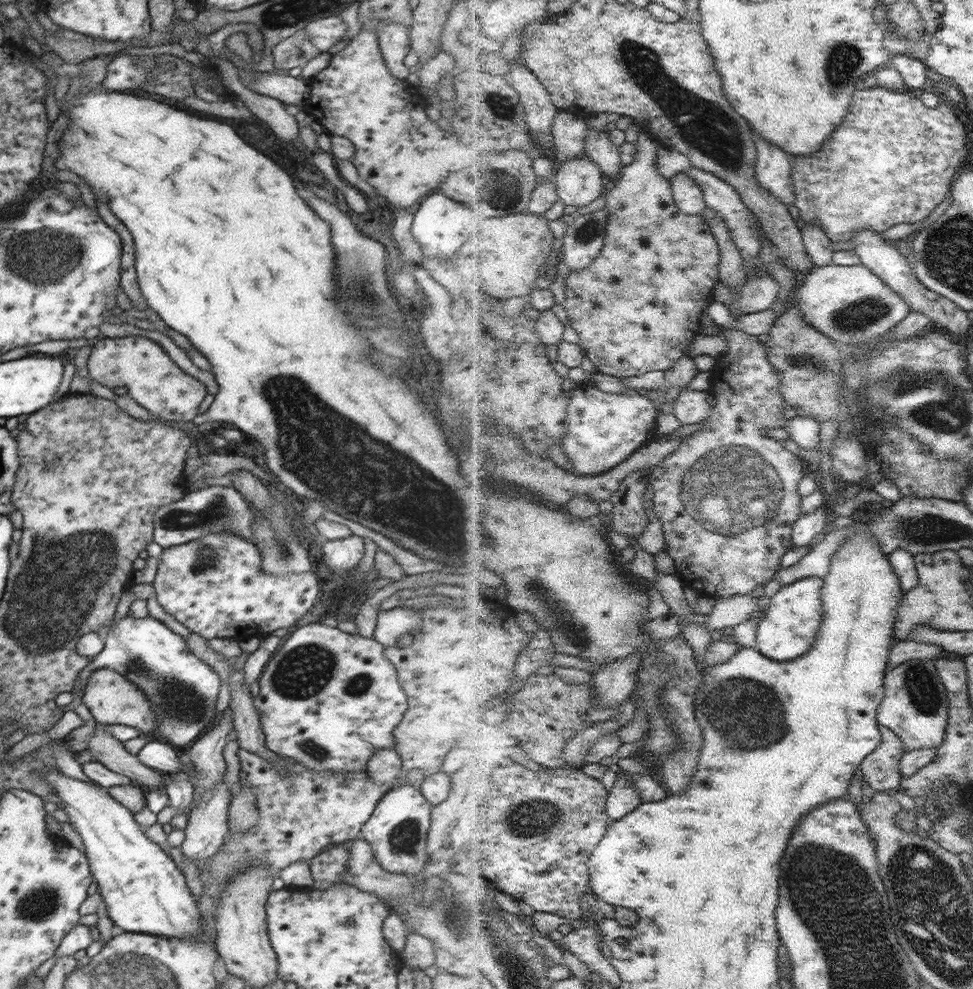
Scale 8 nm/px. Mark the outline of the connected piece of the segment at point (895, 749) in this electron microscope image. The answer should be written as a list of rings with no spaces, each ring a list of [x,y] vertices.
[[[881,726],[882,745],[863,762],[861,770],[865,781],[876,791],[899,789],[903,783],[902,759],[908,752],[902,740],[889,727]]]

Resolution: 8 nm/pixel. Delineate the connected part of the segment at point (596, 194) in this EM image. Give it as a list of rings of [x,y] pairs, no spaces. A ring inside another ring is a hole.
[[[586,152],[567,160],[558,168],[557,191],[566,204],[588,206],[606,194],[609,179],[600,164]]]

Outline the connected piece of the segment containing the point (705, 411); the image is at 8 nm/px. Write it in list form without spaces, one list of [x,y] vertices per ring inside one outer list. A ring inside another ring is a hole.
[[[684,388],[678,392],[678,399],[675,413],[682,421],[682,424],[704,423],[714,412],[714,407],[710,399],[713,393],[702,390],[690,390]]]

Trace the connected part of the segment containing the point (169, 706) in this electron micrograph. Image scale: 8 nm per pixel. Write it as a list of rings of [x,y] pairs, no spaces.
[[[126,615],[116,623],[111,623],[104,650],[79,672],[81,688],[73,694],[73,701],[64,707],[65,711],[74,712],[76,707],[83,704],[88,678],[93,671],[100,668],[118,671],[144,691],[157,715],[157,731],[162,733],[168,745],[182,747],[192,742],[220,711],[215,708],[222,686],[220,676],[206,662],[190,652],[184,637],[174,633],[170,627],[154,617],[134,618]]]

